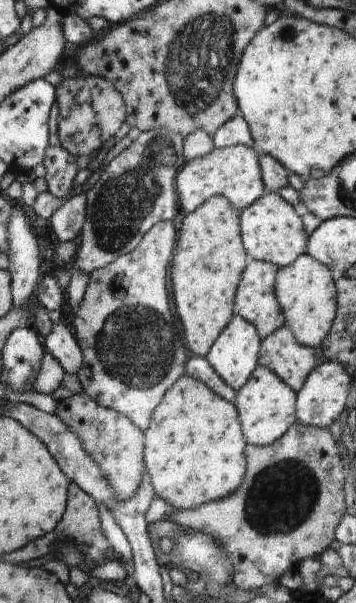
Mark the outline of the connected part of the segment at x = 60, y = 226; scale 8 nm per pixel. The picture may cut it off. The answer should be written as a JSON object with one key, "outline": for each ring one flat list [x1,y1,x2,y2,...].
{"outline":[[85,193,68,198,51,216,49,228,60,242,74,240,81,233,86,218]]}

